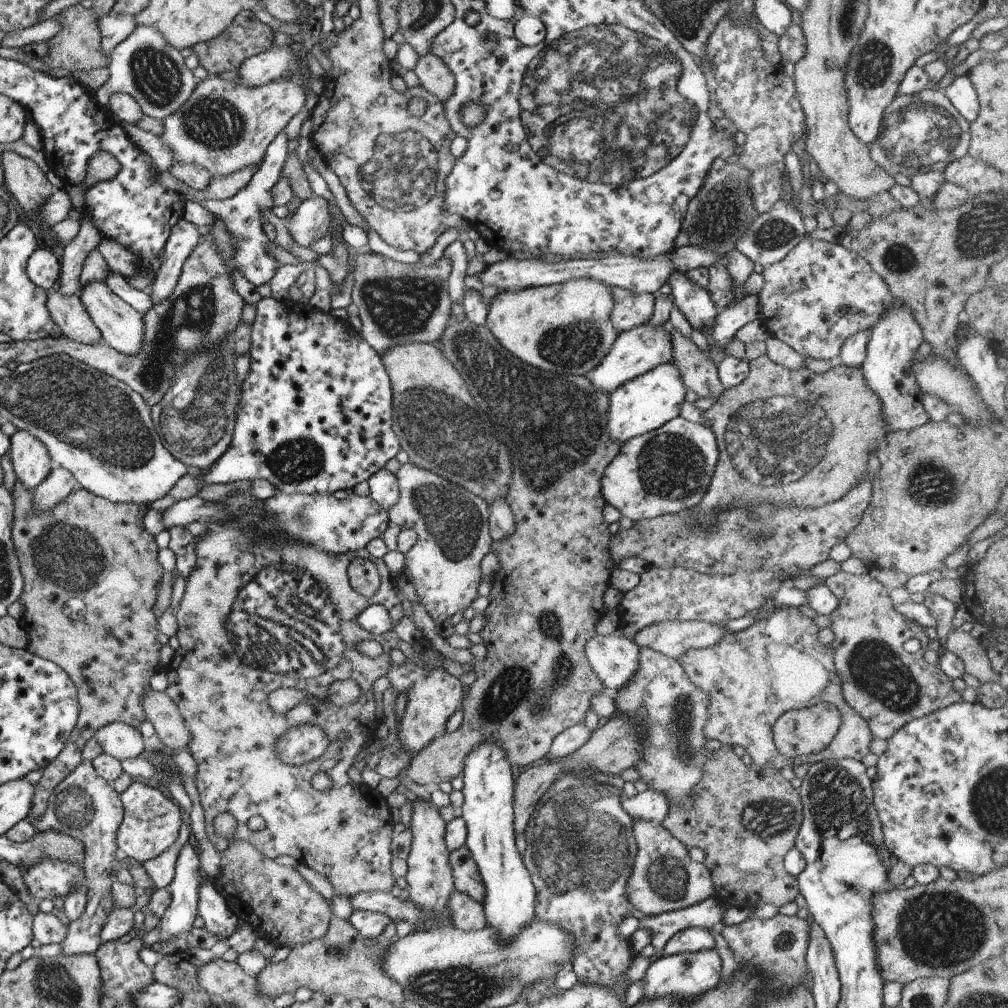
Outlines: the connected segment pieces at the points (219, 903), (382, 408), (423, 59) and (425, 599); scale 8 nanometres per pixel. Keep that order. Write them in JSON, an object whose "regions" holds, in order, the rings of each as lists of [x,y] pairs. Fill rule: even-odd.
{"regions":[[[[201,876],[197,894],[197,914],[203,920],[204,929],[217,940],[227,940],[238,923],[225,899],[206,876]]],[[[260,297],[255,304],[255,316],[250,327],[249,369],[240,387],[238,406],[234,420],[232,439],[227,450],[211,465],[211,468],[197,477],[204,484],[227,484],[237,480],[251,482],[255,478],[267,480],[275,490],[283,494],[328,494],[337,490],[349,490],[363,480],[368,480],[385,463],[396,456],[400,450],[399,440],[391,428],[392,394],[389,377],[383,368],[381,357],[363,338],[344,320],[335,318],[328,312],[319,312],[306,302],[296,303],[290,300],[275,300],[273,297]]],[[[427,52],[419,56],[412,71],[418,78],[418,84],[429,94],[437,96],[441,102],[451,96],[454,86],[453,75],[443,61],[433,53]]],[[[411,462],[400,464],[394,475],[399,496],[386,509],[388,524],[415,531],[417,540],[404,554],[403,571],[415,587],[417,601],[438,624],[478,597],[477,587],[482,580],[479,562],[491,551],[493,541],[488,528],[489,503]]]]}

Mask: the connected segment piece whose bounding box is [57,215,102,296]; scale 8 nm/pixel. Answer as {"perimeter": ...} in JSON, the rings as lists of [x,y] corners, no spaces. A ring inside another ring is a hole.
{"perimeter":[[[85,215],[79,222],[79,231],[77,236],[63,246],[61,250],[61,265],[59,288],[57,292],[63,296],[77,295],[80,291],[79,273],[82,271],[82,264],[85,257],[93,248],[99,244],[101,234],[93,226],[91,219]]]}

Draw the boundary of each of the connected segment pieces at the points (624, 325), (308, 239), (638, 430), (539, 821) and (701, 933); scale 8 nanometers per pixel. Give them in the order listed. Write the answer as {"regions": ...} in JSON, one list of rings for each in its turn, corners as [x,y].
{"regions":[[[[611,287],[611,298],[613,298],[613,308],[609,320],[617,332],[625,332],[649,322],[655,304],[654,295]]],[[[313,195],[298,204],[285,223],[289,236],[303,248],[311,245],[329,232],[329,213],[323,197]]],[[[669,361],[643,372],[625,384],[618,386],[609,393],[609,408],[607,408],[607,436],[613,442],[622,445],[625,440],[651,432],[672,418],[679,417],[679,410],[684,402],[686,387],[681,382],[679,370]]],[[[580,775],[561,776],[535,804],[535,810],[523,832],[526,846],[521,856],[523,866],[535,888],[534,916],[541,922],[559,924],[573,938],[575,946],[569,968],[576,974],[577,981],[615,990],[623,1003],[629,986],[623,984],[623,972],[633,960],[634,952],[629,939],[618,935],[618,926],[633,911],[625,894],[625,886],[631,876],[637,848],[633,838],[632,820],[621,810],[619,796],[619,790],[611,784],[595,784],[591,778]]],[[[689,927],[676,932],[662,948],[663,956],[693,953],[714,948],[713,936],[709,929]]]]}

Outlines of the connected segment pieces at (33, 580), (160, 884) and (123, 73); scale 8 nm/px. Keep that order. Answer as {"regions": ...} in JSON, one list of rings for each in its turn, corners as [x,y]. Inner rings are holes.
{"regions":[[[[15,480],[9,492],[13,505],[11,544],[22,576],[22,591],[17,601],[23,605],[27,630],[33,632],[31,628],[37,628],[35,634],[29,634],[31,642],[26,650],[59,666],[75,685],[78,702],[75,728],[63,750],[43,768],[41,778],[34,786],[27,818],[39,820],[51,791],[82,761],[83,745],[101,726],[122,722],[137,729],[145,720],[141,696],[150,690],[149,678],[158,670],[161,648],[155,639],[158,626],[151,608],[164,570],[157,564],[155,539],[143,525],[147,505],[113,503],[79,489],[71,491],[51,510],[37,512],[33,508],[32,491],[23,488],[21,482]],[[45,616],[51,616],[51,634],[39,634],[39,628],[45,628]]],[[[182,824],[178,832],[178,837],[167,850],[163,850],[163,852],[161,852],[159,856],[155,856],[155,858],[143,861],[142,867],[152,880],[155,889],[161,889],[171,882],[174,874],[177,850],[187,842],[190,833],[191,830],[189,830],[189,826]]],[[[136,26],[133,32],[118,44],[107,59],[108,78],[99,89],[99,99],[104,95],[122,92],[131,96],[139,104],[143,115],[157,120],[171,116],[193,92],[197,84],[178,50],[165,44],[163,36],[149,28],[149,26]]]]}

